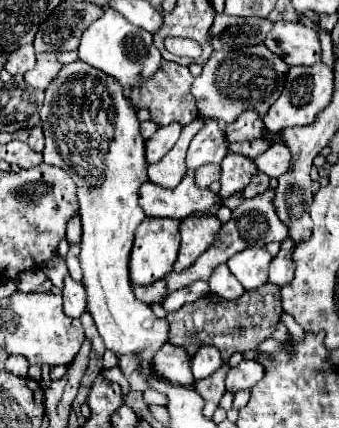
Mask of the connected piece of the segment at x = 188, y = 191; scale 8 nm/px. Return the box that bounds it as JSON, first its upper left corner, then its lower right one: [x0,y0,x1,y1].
[140,172,224,220]

